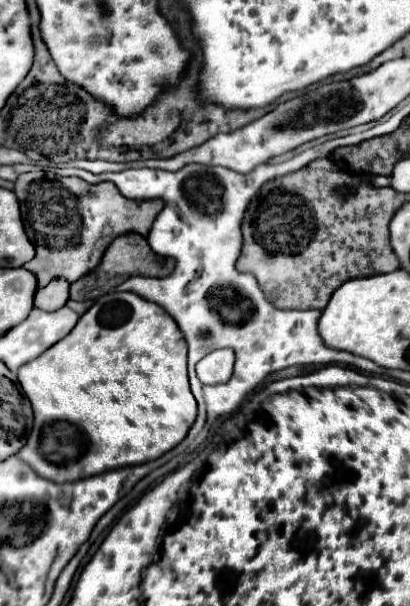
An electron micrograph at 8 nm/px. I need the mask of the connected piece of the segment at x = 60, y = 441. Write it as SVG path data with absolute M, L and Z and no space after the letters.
M110 292L110 294L104 294L102 298L98 298L92 304L92 308L80 316L78 324L72 328L72 332L66 338L56 342L52 348L48 348L44 354L34 358L32 362L20 366L18 382L22 384L22 390L26 392L30 404L32 404L32 410L34 410L34 426L32 426L28 442L18 452L18 458L22 462L26 462L38 476L58 482L58 484L90 478L90 476L96 476L96 474L102 474L102 472L108 472L114 468L124 468L124 466L134 466L134 464L156 460L162 454L166 454L168 450L172 450L174 446L178 446L196 420L196 400L190 392L188 374L186 374L186 340L184 340L182 332L178 330L178 324L158 304L146 302L144 298L140 298L134 292Z

